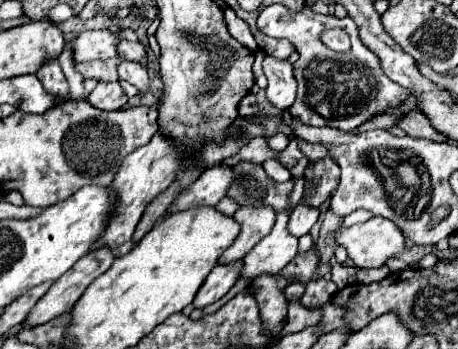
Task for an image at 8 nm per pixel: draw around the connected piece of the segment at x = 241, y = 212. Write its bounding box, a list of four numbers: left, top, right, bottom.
[218,206,276,264]

